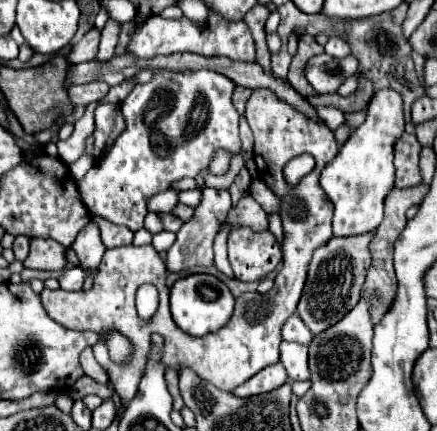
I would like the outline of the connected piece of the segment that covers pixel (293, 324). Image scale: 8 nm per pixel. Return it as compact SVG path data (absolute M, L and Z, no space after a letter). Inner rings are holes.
M292 314L282 328L282 338L290 342L298 342L298 344L308 344L312 340L312 332L306 328L306 324L302 322L298 314Z

